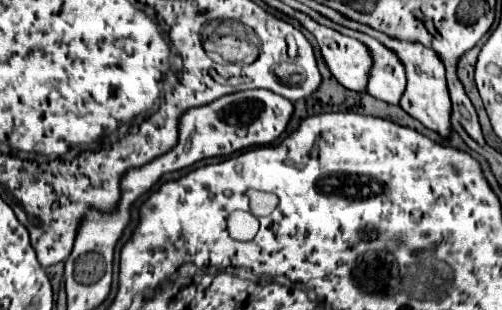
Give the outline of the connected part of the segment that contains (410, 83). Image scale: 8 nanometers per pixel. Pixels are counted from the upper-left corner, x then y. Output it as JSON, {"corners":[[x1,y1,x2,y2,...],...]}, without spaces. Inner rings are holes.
{"corners":[[379,32,379,36,383,36,381,42,387,44,387,48,399,52,399,58,405,62,405,68,407,68,407,90,403,94,403,100,399,102,401,108,407,114,411,114,415,120,419,120,423,126,427,126,429,130,435,130,441,136,449,136,451,134,451,98,447,92,443,60,437,56,433,48,423,46,419,42,391,38,385,32]]}

